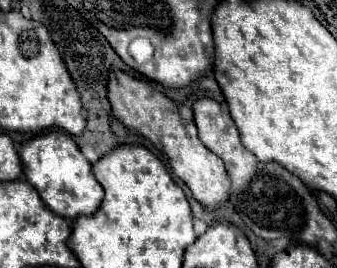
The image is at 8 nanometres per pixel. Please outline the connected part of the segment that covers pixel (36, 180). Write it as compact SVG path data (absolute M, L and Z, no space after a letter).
M50 130L46 134L32 136L22 144L20 160L26 180L38 190L46 206L50 206L50 210L56 214L62 214L62 218L74 220L76 216L88 216L98 210L104 190L94 178L90 162L84 158L70 134L64 134L62 130Z

